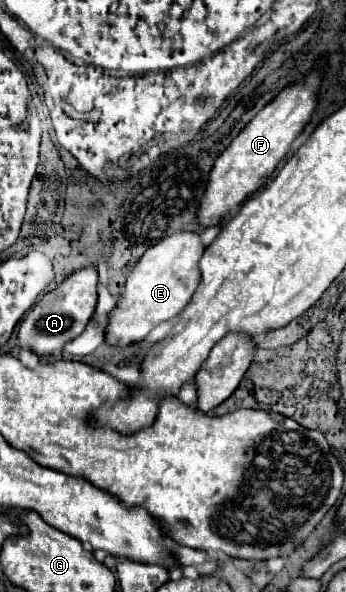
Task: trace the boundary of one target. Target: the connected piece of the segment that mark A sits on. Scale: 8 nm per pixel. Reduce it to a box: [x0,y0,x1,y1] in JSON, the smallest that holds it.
[18,267,98,359]

